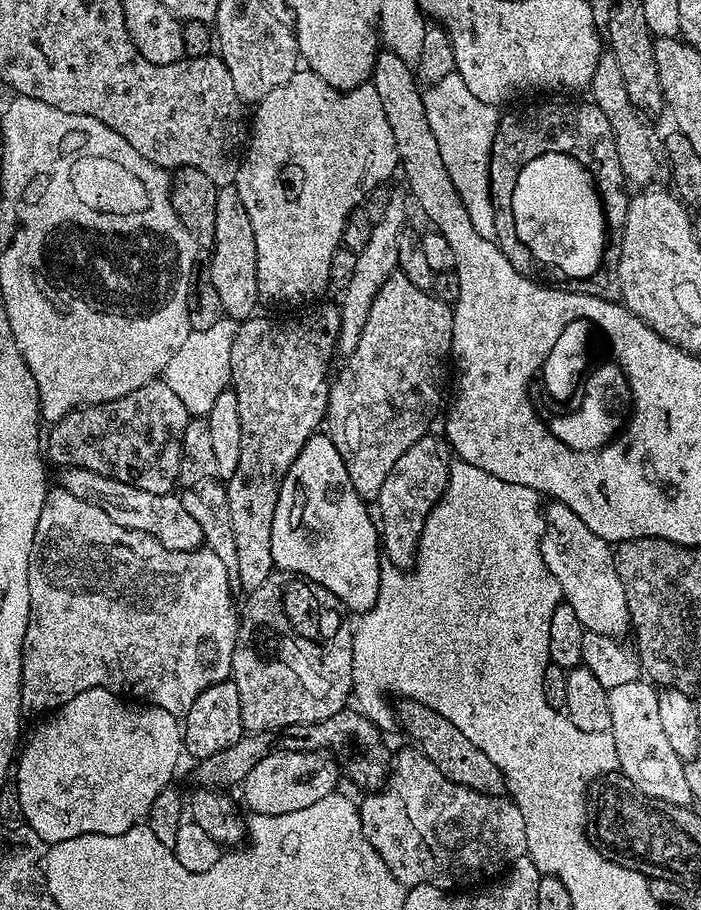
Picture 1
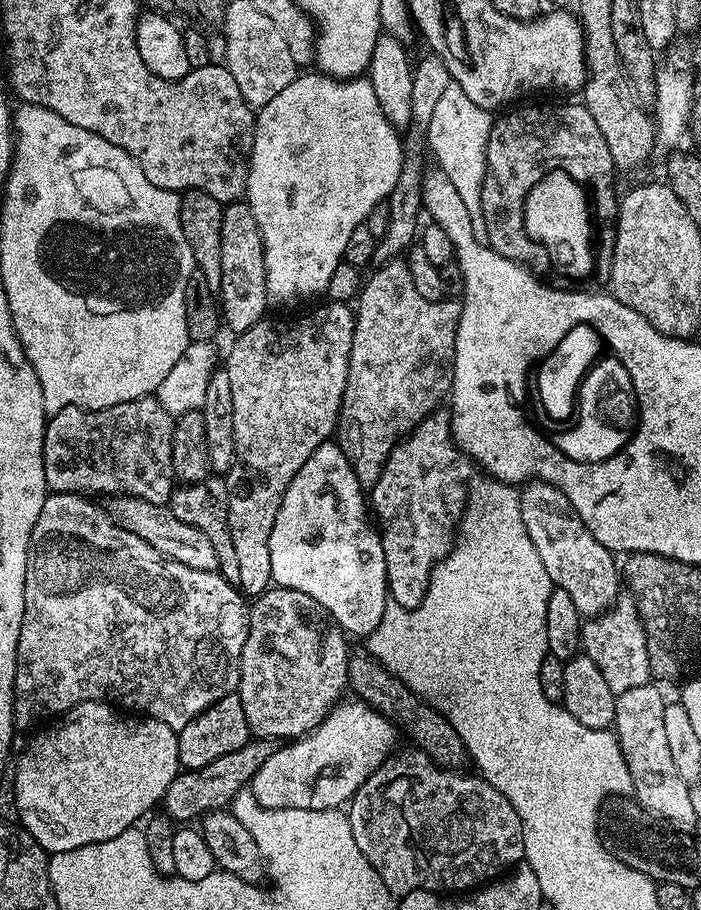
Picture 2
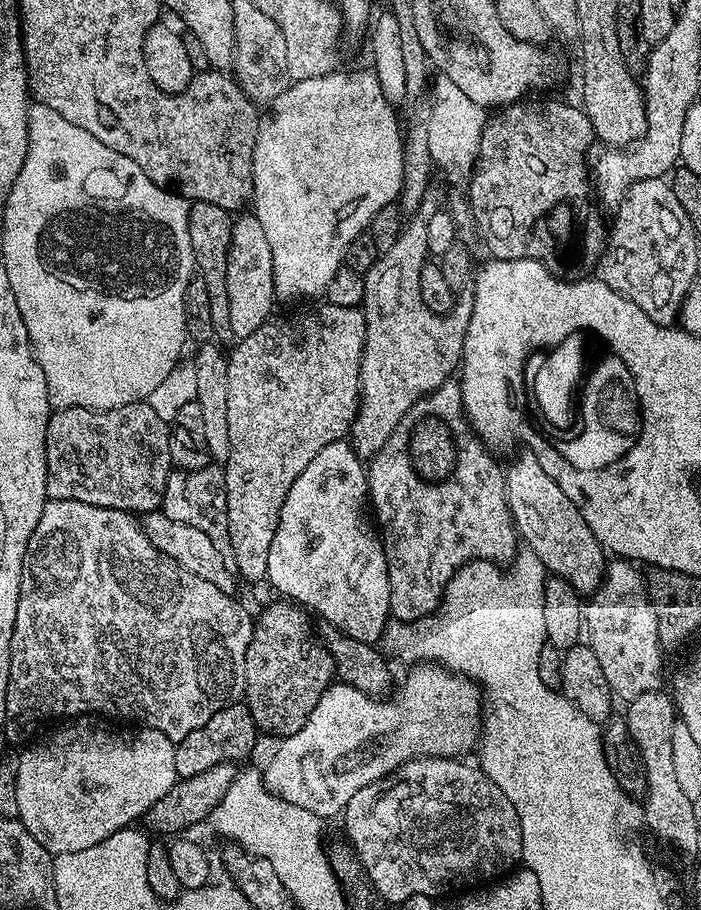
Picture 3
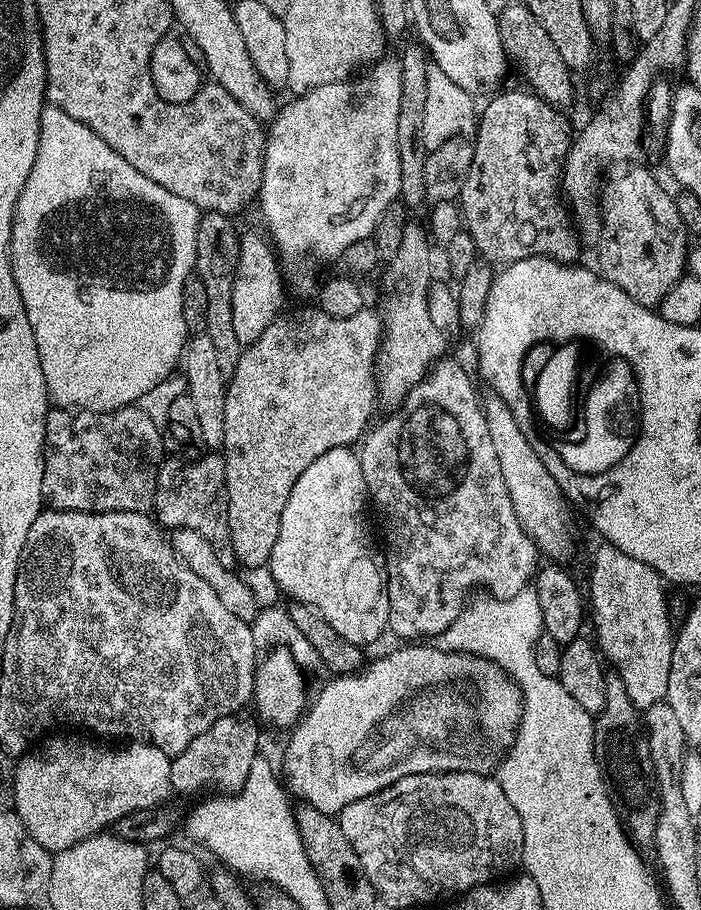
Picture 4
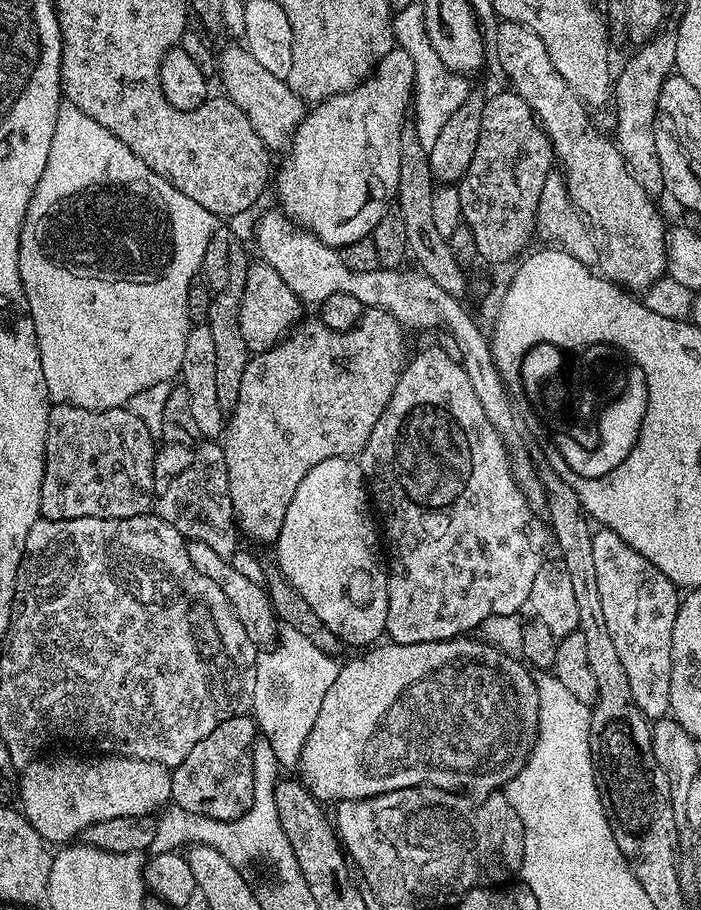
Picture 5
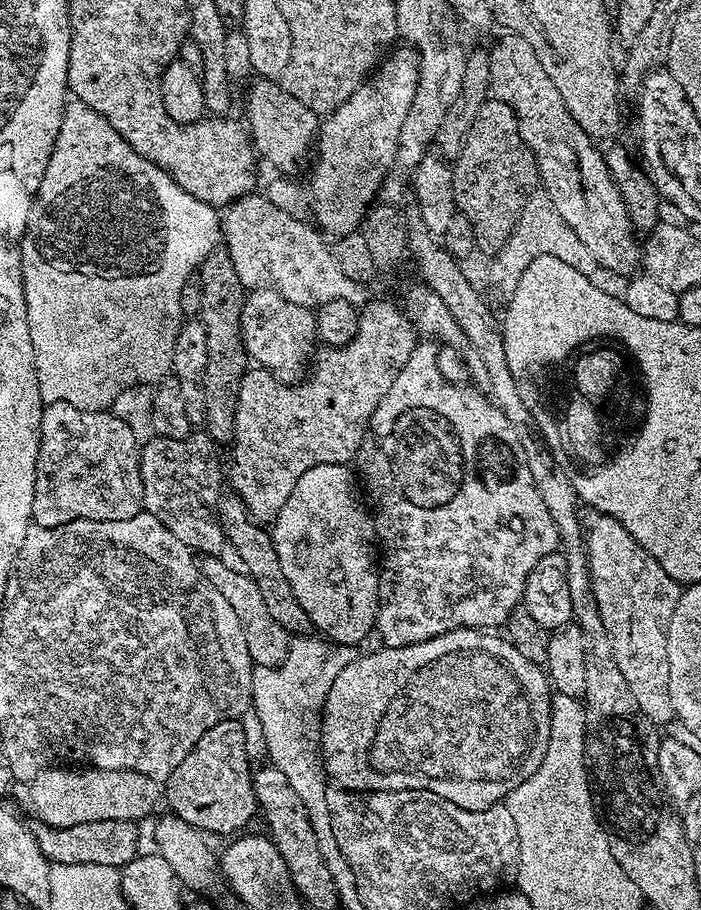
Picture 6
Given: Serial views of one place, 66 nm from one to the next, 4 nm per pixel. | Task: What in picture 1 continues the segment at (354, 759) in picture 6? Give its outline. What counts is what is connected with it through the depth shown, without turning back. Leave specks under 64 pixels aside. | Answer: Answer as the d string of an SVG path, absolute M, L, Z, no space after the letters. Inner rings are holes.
M283 750L273 751L272 755L262 758L254 770L246 774L242 785L244 791L243 807L249 813L258 816L277 816L278 814L290 814L294 810L303 810L305 806L314 806L318 798L333 795L337 791L336 783L342 780L342 772L331 756L322 752L286 752Z

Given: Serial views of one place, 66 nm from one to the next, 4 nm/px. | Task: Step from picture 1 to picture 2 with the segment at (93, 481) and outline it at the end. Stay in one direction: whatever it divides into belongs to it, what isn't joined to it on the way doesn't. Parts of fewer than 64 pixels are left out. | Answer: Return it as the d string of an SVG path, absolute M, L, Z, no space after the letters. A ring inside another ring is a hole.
M116 494L109 500L112 501L106 504L108 515L126 530L130 530L130 534L138 534L138 538L142 538L147 544L154 546L154 550L158 550L158 554L162 554L174 562L182 562L182 566L190 566L194 570L214 572L219 569L218 554L214 550L210 538L206 538L206 534L202 534L202 530L194 530L194 526L190 526L190 522L182 522L182 518L174 518L168 504L146 502L144 498L127 494Z

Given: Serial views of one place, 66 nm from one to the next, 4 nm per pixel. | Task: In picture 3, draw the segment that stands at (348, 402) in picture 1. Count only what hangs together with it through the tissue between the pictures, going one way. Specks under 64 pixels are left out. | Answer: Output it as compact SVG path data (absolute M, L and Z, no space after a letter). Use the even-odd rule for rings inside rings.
M436 182L428 185L425 197L416 212L411 213L403 221L403 227L398 234L398 242L394 246L383 249L375 263L366 272L363 284L363 302L361 312L366 322L366 338L364 339L362 362L359 366L360 402L357 408L355 422L349 432L350 443L356 455L362 460L369 460L376 456L378 450L386 444L394 427L409 412L414 402L427 396L449 381L449 376L459 369L463 359L464 338L466 328L474 310L474 286L463 287L455 293L452 310L447 314L432 312L424 304L420 295L420 272L429 259L426 246L426 222L429 216L441 211L445 207L444 192Z

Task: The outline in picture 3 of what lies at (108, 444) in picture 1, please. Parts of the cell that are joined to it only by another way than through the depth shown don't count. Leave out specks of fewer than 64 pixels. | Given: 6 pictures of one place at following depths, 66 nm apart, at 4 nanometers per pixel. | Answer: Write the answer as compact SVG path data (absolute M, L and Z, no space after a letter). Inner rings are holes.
M146 402L95 412L89 408L57 408L46 426L46 490L48 500L73 500L90 506L113 508L133 514L155 512L164 503L168 476L174 471L170 458L169 421L158 418Z

